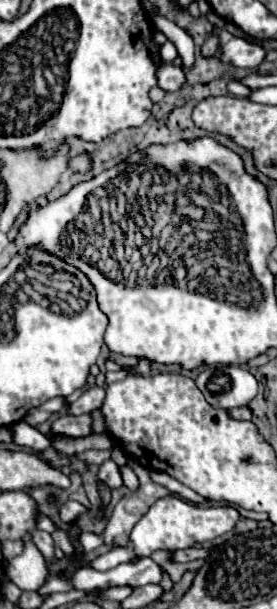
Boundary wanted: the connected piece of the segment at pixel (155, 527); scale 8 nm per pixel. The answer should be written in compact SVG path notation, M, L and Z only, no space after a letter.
M165 496L159 498L147 514L135 524L135 532L131 532L129 544L125 548L115 548L91 562L95 570L111 570L119 566L121 562L131 562L133 558L145 558L151 556L155 550L179 550L189 548L193 544L209 542L217 536L223 536L225 532L233 530L239 520L239 510L235 506L199 506L193 502L187 502L179 496Z

